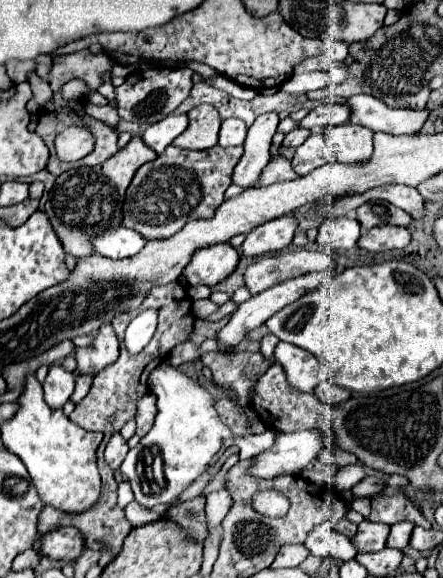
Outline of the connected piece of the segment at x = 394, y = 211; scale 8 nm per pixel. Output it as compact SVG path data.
M387 201L363 203L361 207L355 209L355 213L357 213L357 221L361 223L363 229L371 229L371 227L377 227L377 225L391 225L391 223L401 223L403 227L407 227L411 223L409 213L393 207Z

